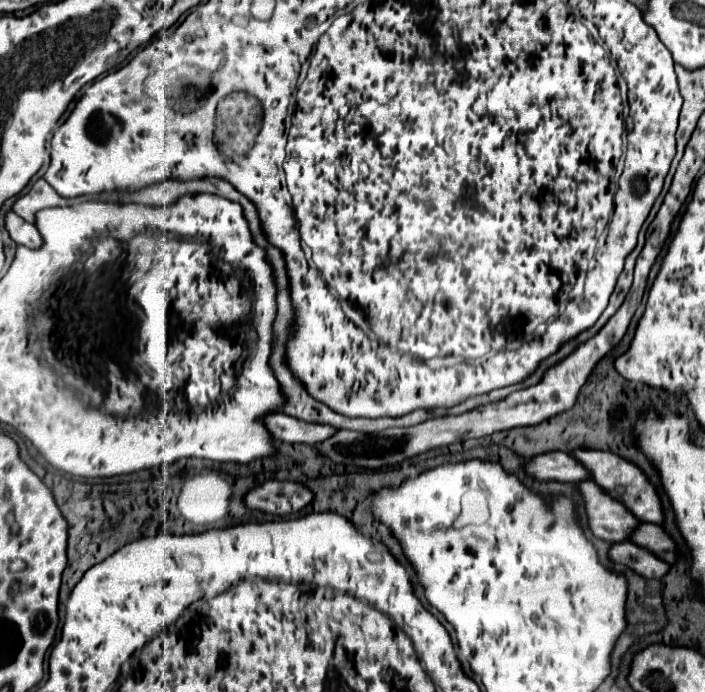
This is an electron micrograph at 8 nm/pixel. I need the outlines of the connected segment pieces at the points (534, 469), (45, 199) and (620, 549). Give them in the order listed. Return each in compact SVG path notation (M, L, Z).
M566 452L540 454L528 462L526 470L530 476L538 480L558 480L576 484L592 478L592 474L588 474L588 470Z
M36 180L34 186L14 202L14 212L24 218L26 222L34 224L36 220L36 212L42 208L50 208L50 206L64 206L64 204L80 204L84 198L62 198L56 194L56 190L44 180Z
M620 542L610 548L610 558L618 564L624 564L638 572L644 578L662 578L668 574L670 564L648 552L646 548L640 548L632 542Z

